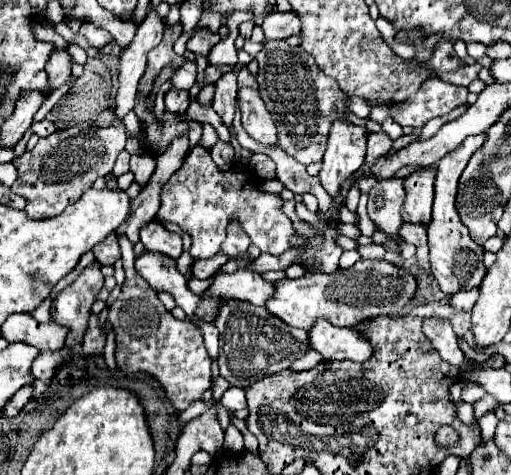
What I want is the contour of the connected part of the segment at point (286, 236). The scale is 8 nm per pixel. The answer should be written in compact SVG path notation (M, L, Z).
M196 145L186 157L184 167L178 169L162 187L160 211L156 219L176 223L192 237L190 253L194 259L212 257L220 251L220 245L226 239L226 225L230 217L240 219L244 231L248 233L252 243L260 247L260 251L280 255L290 249L290 239L294 235L292 221L280 209L280 195L256 191L250 183L248 173L236 173L234 169L220 173L210 157L210 151Z

